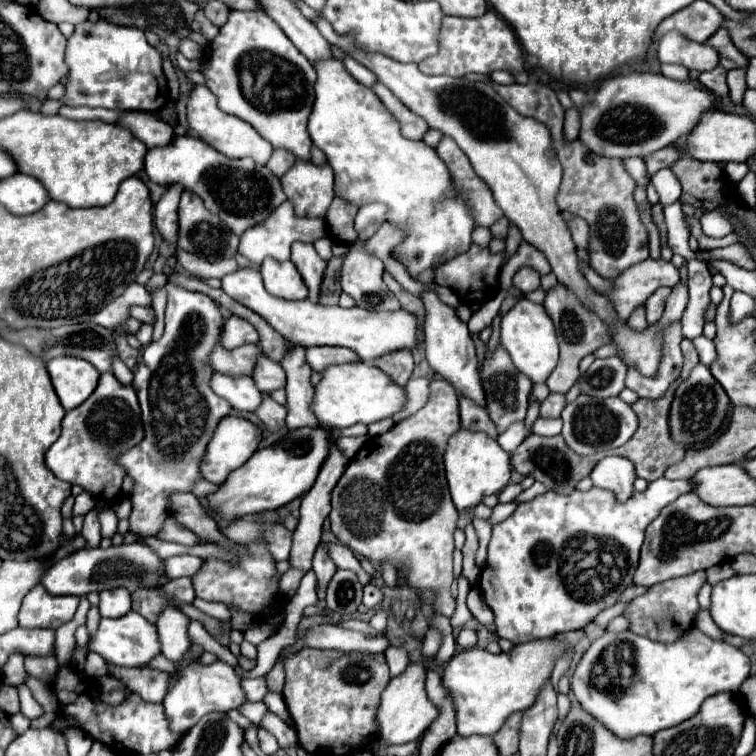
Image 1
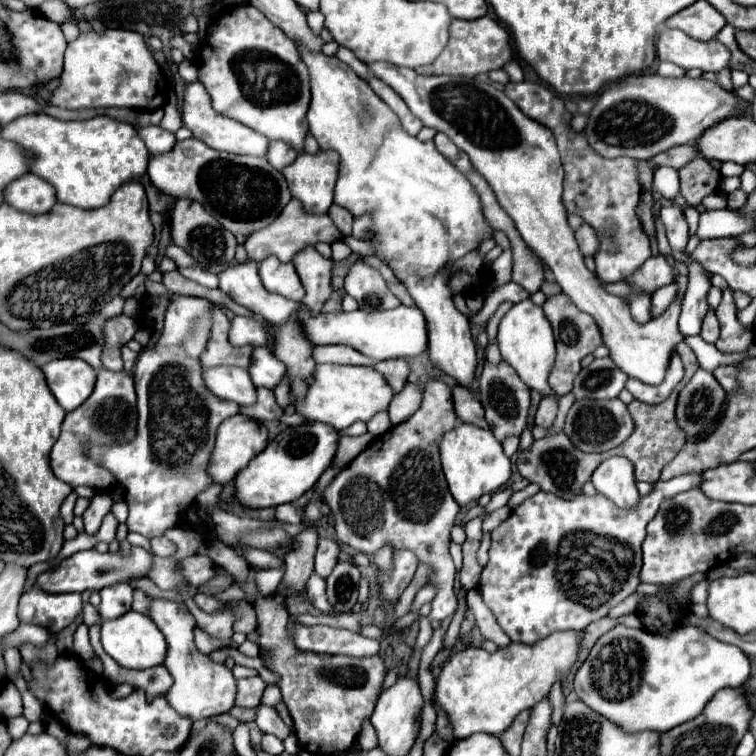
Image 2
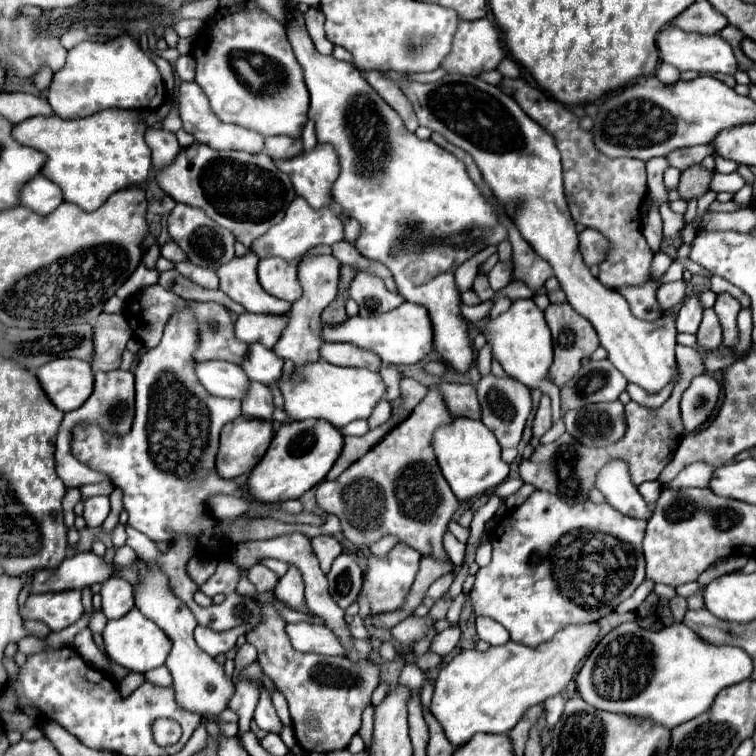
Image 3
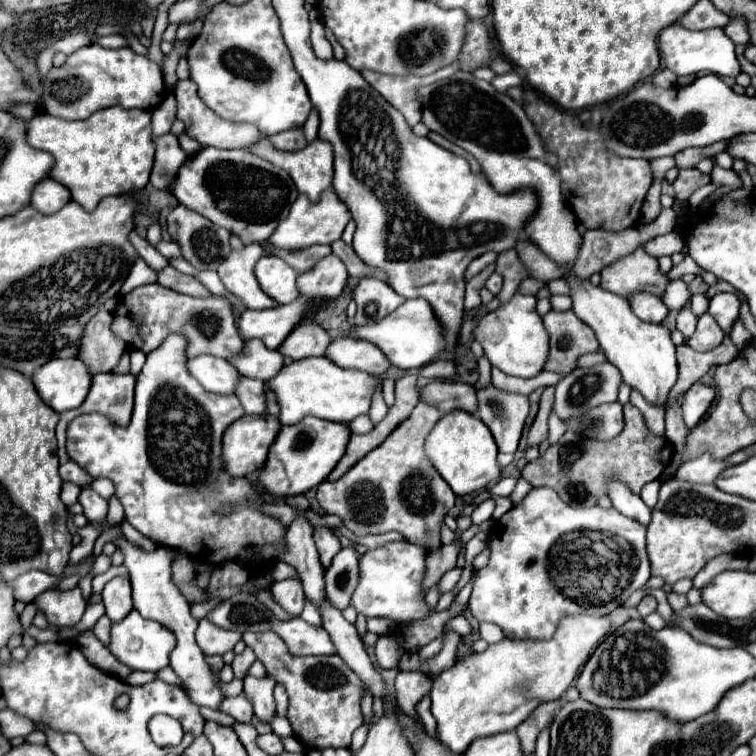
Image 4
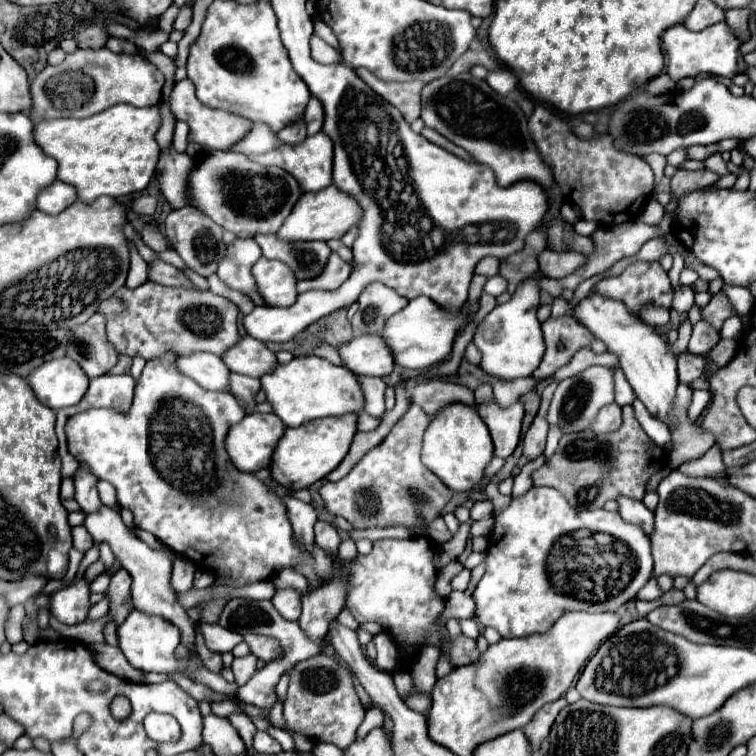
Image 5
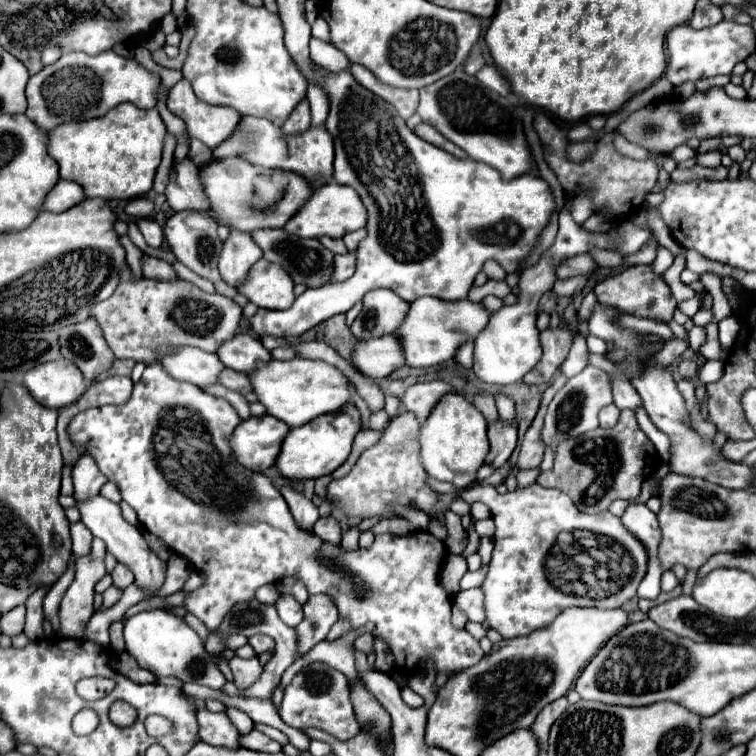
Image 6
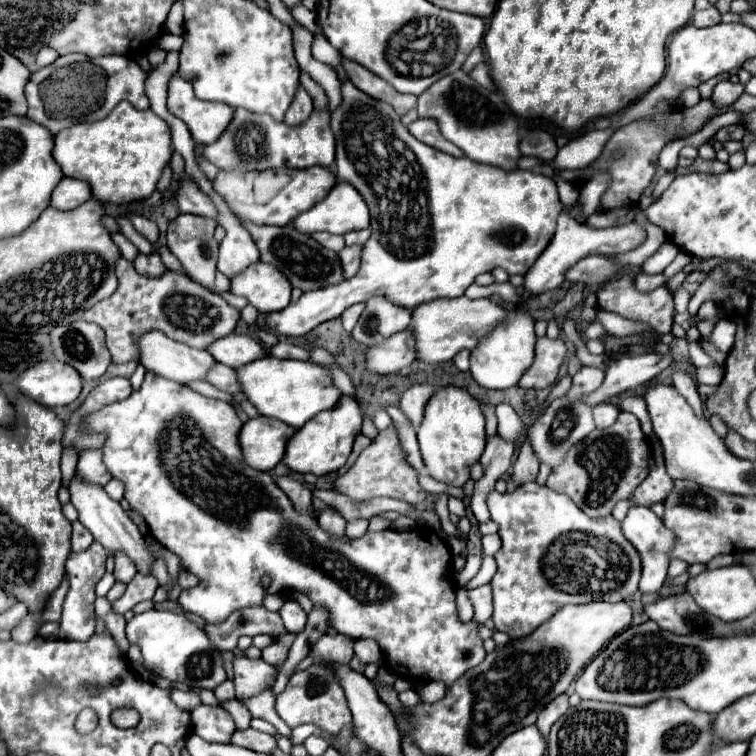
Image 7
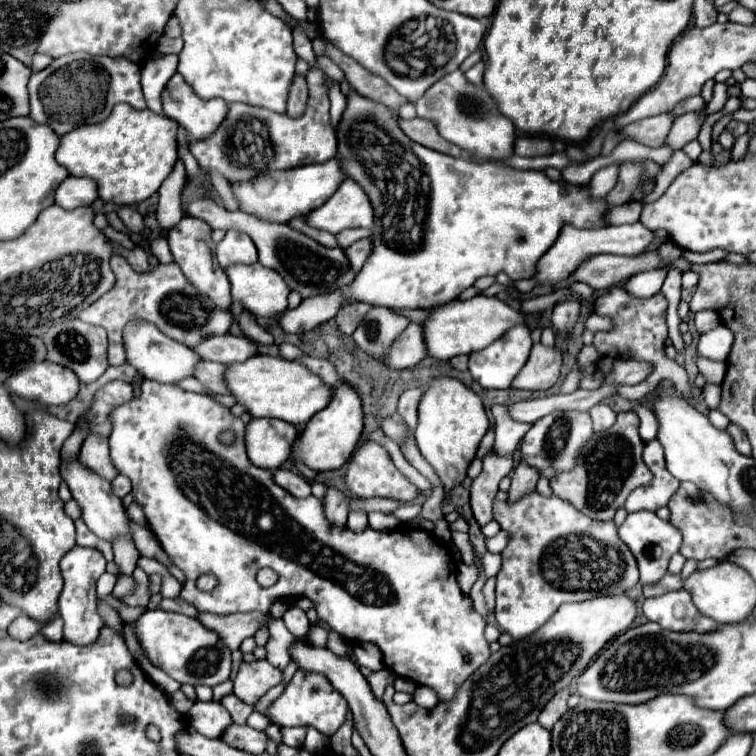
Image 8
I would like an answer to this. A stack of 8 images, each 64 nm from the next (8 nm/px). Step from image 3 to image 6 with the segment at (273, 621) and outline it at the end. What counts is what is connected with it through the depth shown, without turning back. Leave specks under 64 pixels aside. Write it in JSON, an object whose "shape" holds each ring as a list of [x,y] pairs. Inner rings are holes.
{"shape":[[[252,636],[250,646],[256,650],[256,654],[262,654],[266,650],[274,650],[274,642],[268,636]],[[314,662],[294,676],[294,680],[284,690],[284,698],[278,708],[278,714],[292,728],[300,730],[300,728],[314,726],[336,736],[338,740],[350,740],[360,732],[360,726],[352,710],[352,702],[350,702],[348,678],[342,672],[322,662]]]}

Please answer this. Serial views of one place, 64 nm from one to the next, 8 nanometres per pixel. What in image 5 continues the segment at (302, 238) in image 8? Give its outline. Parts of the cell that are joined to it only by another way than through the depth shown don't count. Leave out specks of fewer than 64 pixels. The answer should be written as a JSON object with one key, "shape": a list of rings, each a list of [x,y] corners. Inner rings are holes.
{"shape":[[[174,148],[160,154],[158,174],[160,186],[166,202],[178,210],[190,206],[188,202],[188,170],[192,170],[194,160],[188,154],[178,154]],[[256,234],[254,240],[268,260],[284,262],[298,280],[318,278],[332,252],[326,242],[280,242],[276,234]]]}

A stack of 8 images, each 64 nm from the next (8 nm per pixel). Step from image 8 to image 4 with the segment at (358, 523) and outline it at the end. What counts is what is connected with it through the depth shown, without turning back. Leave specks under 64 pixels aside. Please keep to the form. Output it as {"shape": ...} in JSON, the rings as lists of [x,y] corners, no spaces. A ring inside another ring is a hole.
{"shape":[[[346,546],[336,554],[324,578],[328,602],[338,610],[348,608],[352,592],[358,584],[358,552],[354,546]]]}

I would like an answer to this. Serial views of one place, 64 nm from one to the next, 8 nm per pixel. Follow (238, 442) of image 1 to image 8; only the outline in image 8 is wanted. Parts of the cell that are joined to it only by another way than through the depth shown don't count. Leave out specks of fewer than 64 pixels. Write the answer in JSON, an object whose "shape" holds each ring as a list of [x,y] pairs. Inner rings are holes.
{"shape":[[[254,418],[246,426],[246,450],[252,464],[268,470],[280,468],[292,454],[292,444],[298,438],[296,426],[274,420]]]}

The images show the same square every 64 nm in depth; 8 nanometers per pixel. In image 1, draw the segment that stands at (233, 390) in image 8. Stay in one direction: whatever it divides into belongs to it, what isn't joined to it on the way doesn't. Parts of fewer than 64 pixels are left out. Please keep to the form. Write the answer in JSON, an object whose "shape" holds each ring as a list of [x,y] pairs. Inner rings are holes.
{"shape":[[[352,362],[340,366],[328,366],[322,372],[322,380],[314,386],[312,412],[318,424],[330,426],[334,430],[348,428],[356,422],[372,424],[376,420],[392,418],[404,406],[404,388],[396,386],[380,368],[368,362]]]}

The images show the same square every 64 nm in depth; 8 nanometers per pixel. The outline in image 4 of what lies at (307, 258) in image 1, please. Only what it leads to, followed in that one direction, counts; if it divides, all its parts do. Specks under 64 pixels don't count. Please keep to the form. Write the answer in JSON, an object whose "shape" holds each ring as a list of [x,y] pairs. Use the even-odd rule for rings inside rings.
{"shape":[[[334,254],[322,258],[314,270],[300,274],[297,278],[301,295],[310,298],[336,298],[348,280],[348,270]],[[308,320],[300,324],[298,330],[294,330],[278,350],[292,360],[302,360],[306,356],[322,356],[328,348],[328,342],[330,336]]]}

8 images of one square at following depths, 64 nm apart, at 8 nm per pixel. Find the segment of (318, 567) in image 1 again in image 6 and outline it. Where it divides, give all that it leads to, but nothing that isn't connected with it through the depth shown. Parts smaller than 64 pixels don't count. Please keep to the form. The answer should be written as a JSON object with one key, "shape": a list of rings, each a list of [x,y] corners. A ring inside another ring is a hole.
{"shape":[[[326,516],[326,518],[318,518],[318,522],[314,524],[314,534],[318,534],[324,542],[334,542],[340,544],[342,538],[342,526],[336,518]]]}

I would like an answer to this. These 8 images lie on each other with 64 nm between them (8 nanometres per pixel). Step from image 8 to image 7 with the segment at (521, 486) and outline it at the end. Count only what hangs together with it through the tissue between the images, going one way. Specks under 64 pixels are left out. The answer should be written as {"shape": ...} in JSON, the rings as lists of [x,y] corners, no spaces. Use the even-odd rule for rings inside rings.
{"shape":[[[528,440],[522,444],[520,448],[520,456],[514,464],[514,470],[512,470],[512,480],[516,482],[516,486],[522,486],[522,484],[528,484],[532,480],[536,480],[538,476],[538,468],[540,468],[540,462],[536,462],[536,454],[532,452]]]}

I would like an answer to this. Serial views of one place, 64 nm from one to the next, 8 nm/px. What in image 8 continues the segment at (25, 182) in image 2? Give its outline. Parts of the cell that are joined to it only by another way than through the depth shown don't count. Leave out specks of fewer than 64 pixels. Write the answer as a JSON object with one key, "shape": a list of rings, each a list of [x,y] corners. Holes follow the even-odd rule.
{"shape":[[[68,176],[56,190],[56,204],[64,210],[74,210],[80,206],[90,206],[100,198],[96,182],[92,178]]]}

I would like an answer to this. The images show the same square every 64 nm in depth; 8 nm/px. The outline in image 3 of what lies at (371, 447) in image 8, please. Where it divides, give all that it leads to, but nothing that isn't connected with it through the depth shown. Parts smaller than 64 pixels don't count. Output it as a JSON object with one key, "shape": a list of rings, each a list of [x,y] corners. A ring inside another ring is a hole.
{"shape":[[[428,388],[426,398],[412,410],[406,420],[394,426],[380,444],[356,460],[336,480],[324,480],[318,484],[318,506],[328,514],[338,516],[344,528],[344,536],[356,548],[364,550],[368,544],[380,540],[382,536],[396,534],[400,542],[406,542],[422,556],[446,556],[442,536],[448,530],[448,522],[454,510],[458,508],[458,498],[452,494],[440,472],[430,440],[432,432],[450,420],[452,416],[446,410],[438,390]]]}

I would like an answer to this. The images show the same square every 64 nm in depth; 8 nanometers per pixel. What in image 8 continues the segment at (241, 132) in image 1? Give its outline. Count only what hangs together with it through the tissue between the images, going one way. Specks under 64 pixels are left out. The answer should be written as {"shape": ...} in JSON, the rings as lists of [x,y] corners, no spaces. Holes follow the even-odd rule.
{"shape":[[[180,74],[168,80],[162,92],[162,108],[168,118],[176,120],[186,130],[190,140],[208,138],[228,112],[228,104],[222,98],[202,100],[196,96]]]}

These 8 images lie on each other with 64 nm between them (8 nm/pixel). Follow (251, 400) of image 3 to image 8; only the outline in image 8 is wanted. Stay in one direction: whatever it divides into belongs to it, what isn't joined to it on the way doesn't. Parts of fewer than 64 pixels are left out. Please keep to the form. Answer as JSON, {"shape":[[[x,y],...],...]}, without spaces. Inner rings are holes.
{"shape":[[[200,360],[200,364],[194,370],[194,378],[212,392],[218,392],[218,394],[228,392],[226,384],[224,384],[224,366],[218,362]]]}

